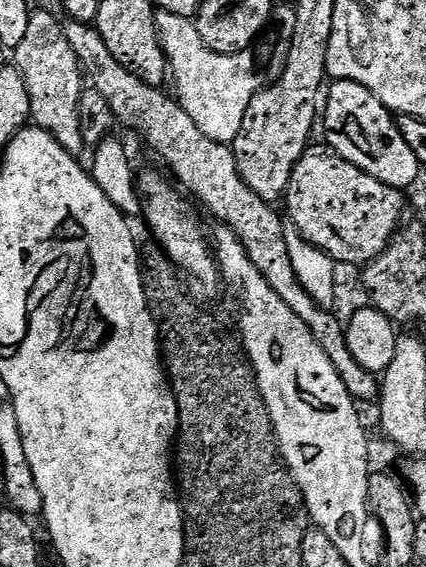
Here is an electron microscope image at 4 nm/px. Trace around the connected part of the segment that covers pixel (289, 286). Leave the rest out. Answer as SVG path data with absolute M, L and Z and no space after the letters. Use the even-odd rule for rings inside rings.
M65 18L61 22L61 27L63 28L63 36L67 36L67 44L71 44L71 52L75 52L75 56L81 61L81 69L88 85L97 90L99 96L103 96L103 100L107 100L107 104L111 104L114 119L118 123L126 122L127 125L134 126L145 137L146 144L165 161L166 168L164 167L164 169L190 195L193 193L218 218L216 221L220 225L235 232L235 236L243 244L247 256L251 256L251 264L255 264L255 268L259 268L259 272L263 274L263 280L267 280L267 284L271 284L271 288L275 288L279 300L283 300L287 304L287 308L291 308L291 312L295 312L295 316L299 316L299 320L303 320L303 324L307 324L307 328L311 328L311 336L315 336L315 340L319 340L319 348L323 348L323 352L327 352L327 360L331 360L331 364L335 364L335 372L339 372L339 380L343 380L343 384L347 384L349 395L361 404L364 402L376 403L381 392L378 375L363 368L363 364L359 364L359 360L355 360L355 356L351 356L351 348L347 348L343 322L340 322L332 314L334 311L320 306L309 295L307 288L303 288L303 284L299 284L299 276L295 276L295 268L291 268L291 252L287 252L287 236L282 215L280 218L273 211L276 210L274 203L264 202L262 198L255 196L255 192L251 188L247 188L243 176L239 176L239 164L233 154L232 145L216 142L211 140L211 136L205 135L199 128L199 124L195 124L195 120L191 120L191 116L187 116L187 112L183 112L176 97L170 96L168 93L165 95L164 89L139 80L139 76L131 76L131 72L127 72L127 68L123 68L123 64L119 64L115 60L115 56L111 56L107 44L103 44L103 36L99 36L96 25L79 24L75 20Z

